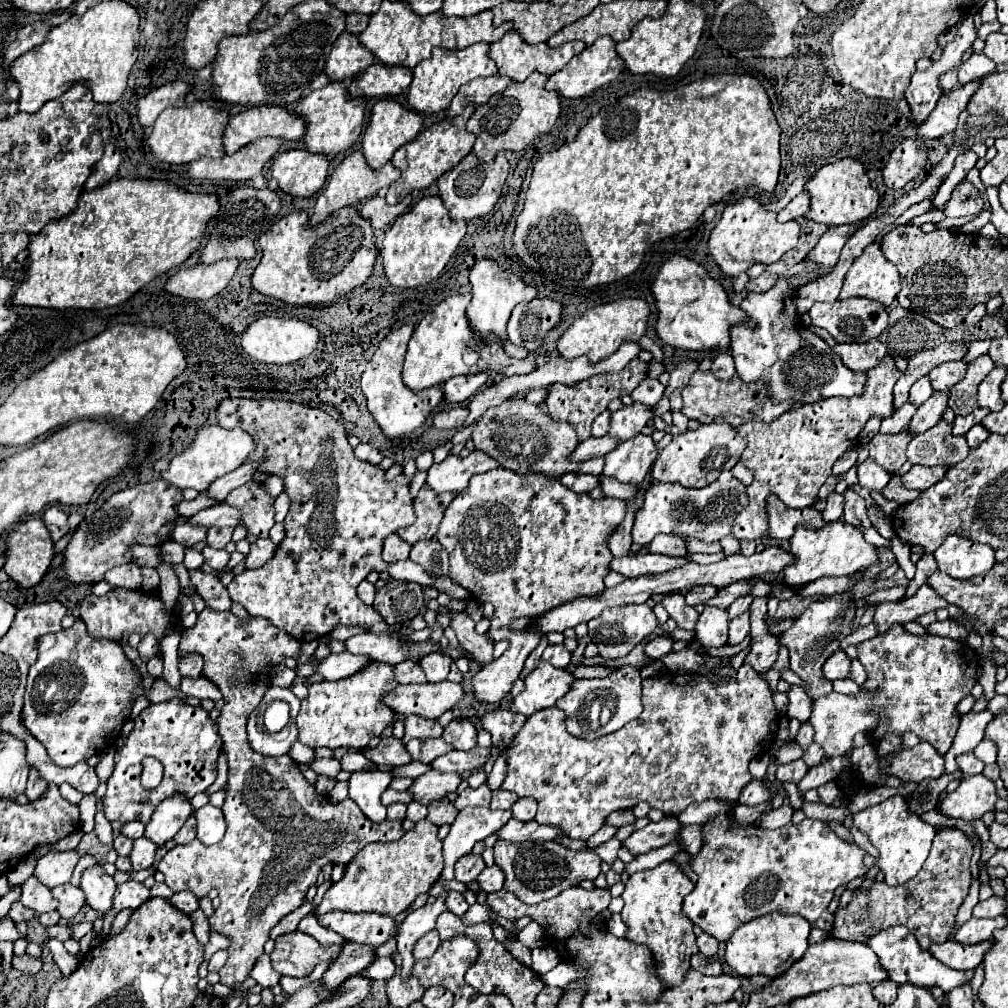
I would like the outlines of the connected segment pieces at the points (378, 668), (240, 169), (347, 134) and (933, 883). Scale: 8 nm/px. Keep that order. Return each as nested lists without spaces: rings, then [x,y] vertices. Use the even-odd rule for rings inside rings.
[[[370,661],[370,665],[366,665],[366,669],[358,671],[358,675],[354,677],[310,685],[310,693],[306,699],[302,699],[302,707],[296,717],[296,725],[300,731],[298,741],[312,749],[336,749],[342,745],[364,749],[370,739],[380,737],[386,727],[394,725],[396,713],[388,705],[382,705],[382,697],[396,687],[398,681],[394,679],[394,665],[378,661]]]
[[[262,137],[232,155],[224,155],[220,159],[202,157],[190,163],[190,175],[198,179],[246,181],[258,175],[266,167],[266,163],[274,159],[282,143],[282,137]]]
[[[330,81],[326,87],[312,91],[296,105],[296,113],[302,115],[306,121],[306,133],[304,133],[306,149],[310,153],[324,153],[324,155],[336,155],[340,151],[350,149],[362,133],[364,109],[366,109],[366,99],[350,97],[348,87],[344,83]]]
[[[946,829],[938,833],[932,841],[932,849],[924,861],[924,867],[914,879],[898,887],[890,887],[886,883],[864,883],[860,889],[856,889],[852,901],[844,909],[836,911],[834,937],[866,943],[866,939],[876,931],[882,931],[890,925],[906,925],[922,949],[930,949],[930,945],[948,941],[954,927],[954,917],[966,899],[972,881],[972,851],[974,847],[962,831]]]

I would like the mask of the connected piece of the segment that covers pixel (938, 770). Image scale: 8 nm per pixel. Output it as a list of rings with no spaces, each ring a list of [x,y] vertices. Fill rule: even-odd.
[[[918,743],[916,747],[898,753],[892,765],[880,763],[880,769],[888,775],[900,777],[906,783],[920,783],[922,779],[940,777],[944,773],[944,755],[940,755],[930,743]]]

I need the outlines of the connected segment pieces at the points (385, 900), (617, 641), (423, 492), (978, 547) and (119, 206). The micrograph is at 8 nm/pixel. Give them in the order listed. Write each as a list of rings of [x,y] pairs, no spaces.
[[[422,819],[410,831],[406,831],[398,841],[366,845],[346,865],[344,877],[324,893],[324,899],[314,909],[314,913],[322,915],[338,909],[351,913],[382,913],[395,918],[404,909],[408,909],[408,905],[418,895],[428,893],[442,873],[444,867],[442,841],[438,839],[436,833],[438,827],[428,819]]]
[[[646,603],[624,605],[624,607],[616,607],[616,609],[604,609],[604,613],[600,617],[596,617],[594,621],[588,623],[588,635],[598,645],[600,655],[604,659],[616,659],[616,657],[628,655],[634,649],[634,645],[638,645],[644,637],[652,635],[656,629],[658,629],[658,619]]]
[[[422,487],[416,501],[414,501],[414,511],[416,511],[416,523],[400,529],[398,535],[412,545],[420,539],[432,539],[438,531],[438,525],[444,517],[444,511],[448,509],[450,501],[454,499],[454,493],[442,493],[436,495],[428,487]]]
[[[948,535],[946,541],[934,551],[938,569],[954,579],[970,579],[988,573],[994,565],[994,549],[958,535]]]
[[[122,177],[94,191],[84,191],[74,213],[52,219],[40,233],[30,237],[28,257],[32,263],[28,279],[16,289],[12,303],[46,309],[106,309],[120,305],[158,275],[184,263],[200,247],[204,229],[218,209],[220,201],[216,195],[190,193],[162,179]]]

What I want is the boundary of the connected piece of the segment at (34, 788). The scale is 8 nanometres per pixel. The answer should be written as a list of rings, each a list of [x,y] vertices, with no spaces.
[[[30,769],[30,777],[28,777],[28,787],[26,787],[26,797],[30,801],[36,801],[38,797],[42,797],[42,793],[46,793],[48,783],[38,775],[36,769]]]

